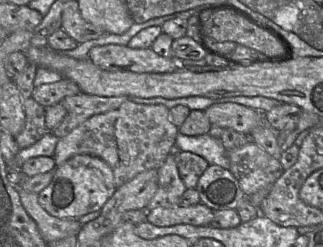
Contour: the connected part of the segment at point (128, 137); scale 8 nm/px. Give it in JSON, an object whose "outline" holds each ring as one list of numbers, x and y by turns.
{"outline":[[125,101,118,109,97,114,59,138,53,158,56,166,79,154,96,156,112,169,116,188,139,173,158,169,175,144,178,127,169,120,169,109,163,104,138,104]]}

